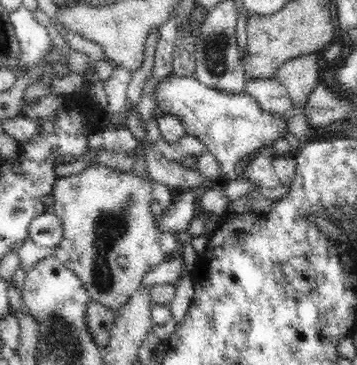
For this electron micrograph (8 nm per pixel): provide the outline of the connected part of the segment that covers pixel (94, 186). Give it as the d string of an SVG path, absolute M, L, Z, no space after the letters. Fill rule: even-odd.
M90 160L89 166L81 173L58 177L49 198L63 226L63 239L55 249L55 259L84 283L91 301L110 307L115 313L121 311L141 287L144 275L167 257L161 250L160 233L149 209L153 198L152 186L143 176L133 172L116 171L105 165L95 165L95 161ZM118 259L126 259L126 265L120 265Z

